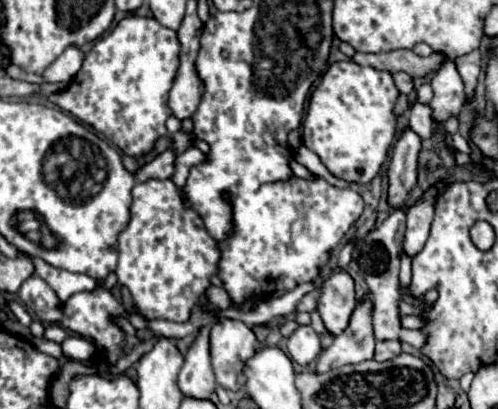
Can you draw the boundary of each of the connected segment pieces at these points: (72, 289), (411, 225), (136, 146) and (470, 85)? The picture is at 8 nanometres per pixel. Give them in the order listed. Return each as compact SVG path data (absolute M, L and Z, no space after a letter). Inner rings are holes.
M31 257L35 265L35 275L39 275L59 297L61 303L65 303L71 295L81 291L93 291L97 287L97 281L83 273L71 273L65 269L57 269L49 263L45 263L39 257Z
M429 189L421 201L417 201L417 205L413 205L407 211L407 231L405 231L405 241L403 241L403 253L407 253L409 257L415 257L427 237L429 237L429 227L433 221L433 195L437 189Z
M127 15L111 33L97 39L69 87L49 95L49 101L95 127L123 153L137 157L151 151L155 139L167 133L165 121L171 115L167 91L177 65L177 33L163 27L157 19Z
M479 49L467 53L465 57L455 59L457 71L465 83L465 99L471 101L475 97L475 89L477 89L477 77L481 73L481 53Z

